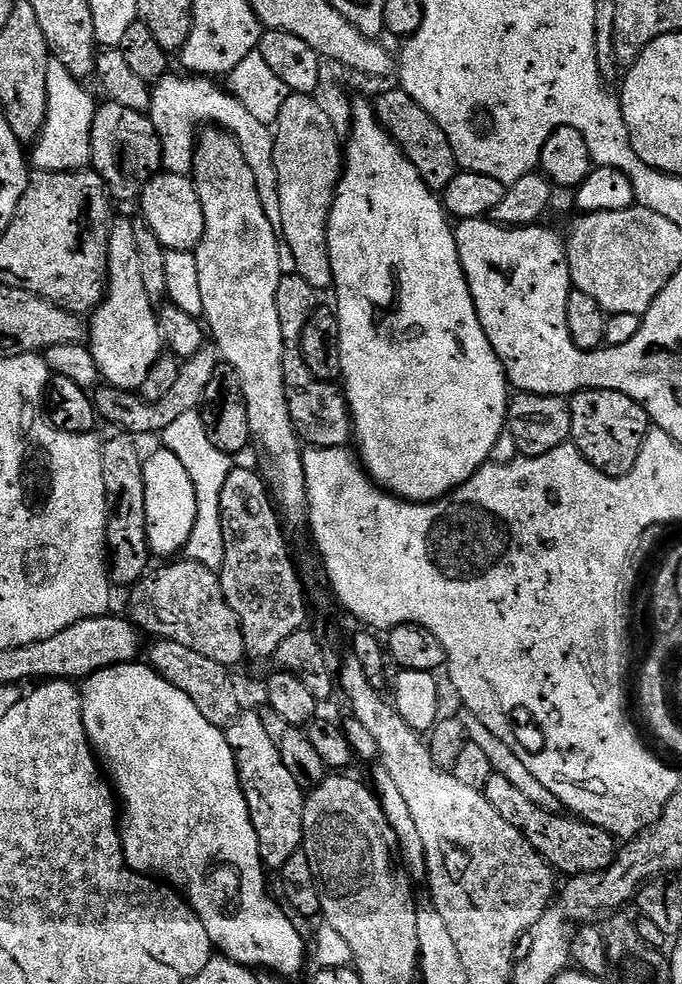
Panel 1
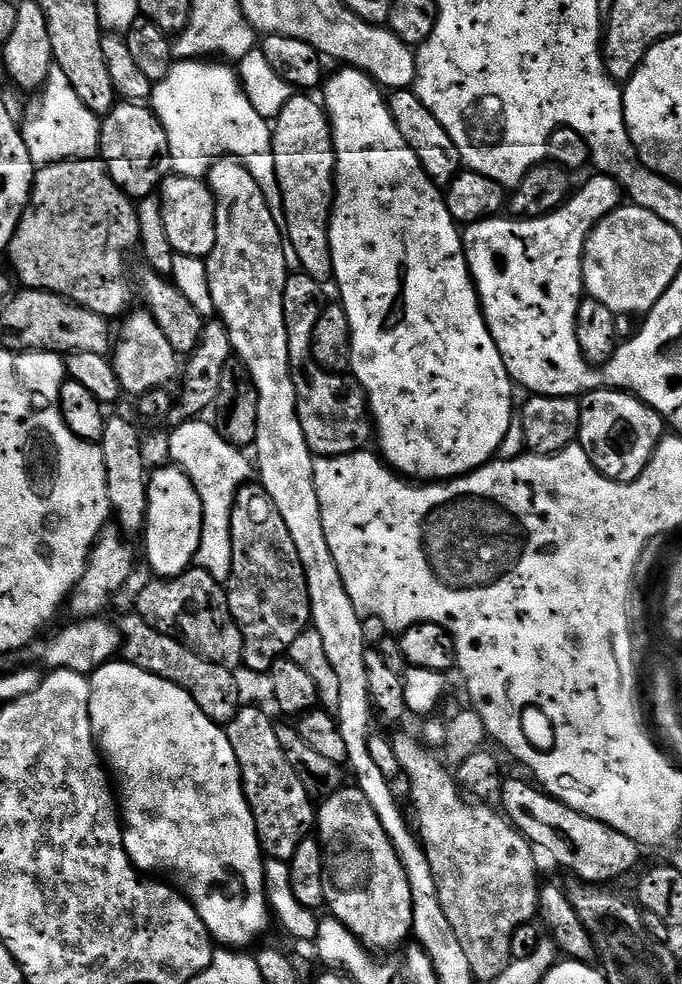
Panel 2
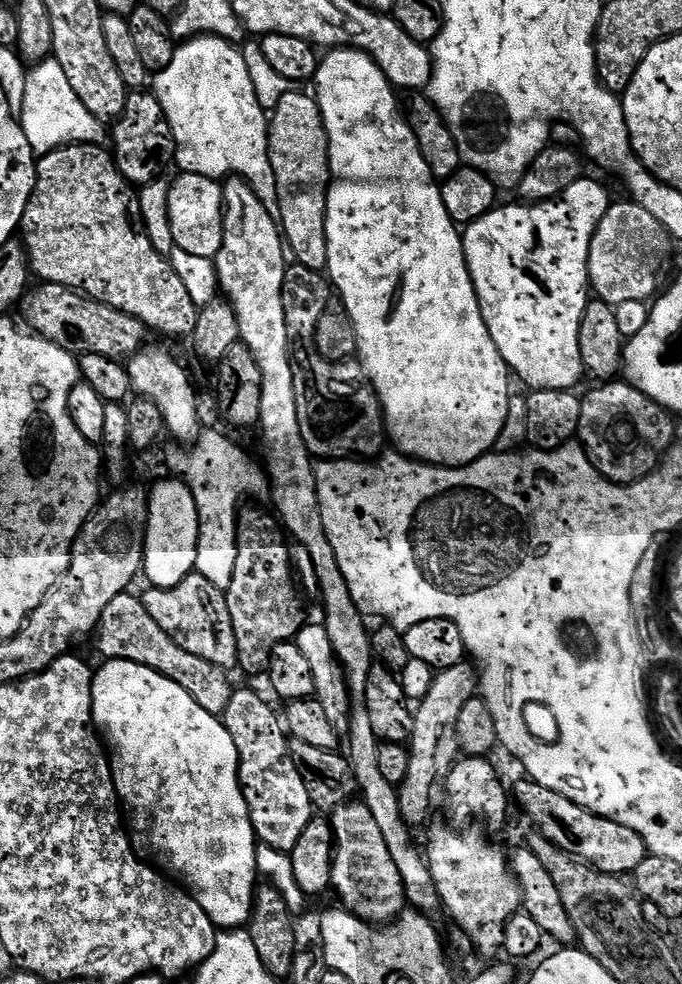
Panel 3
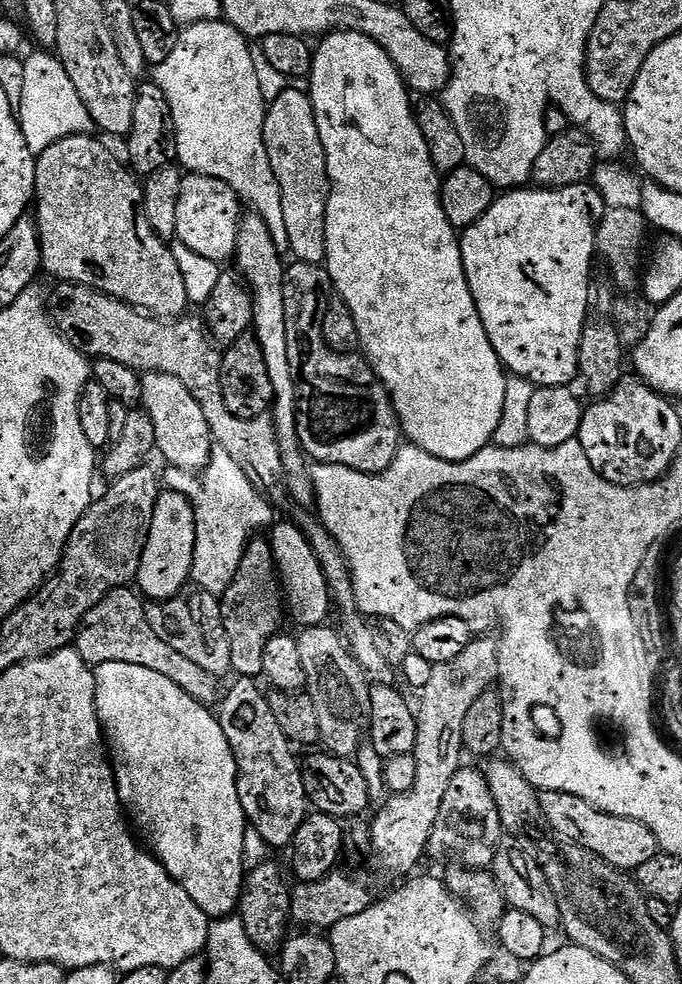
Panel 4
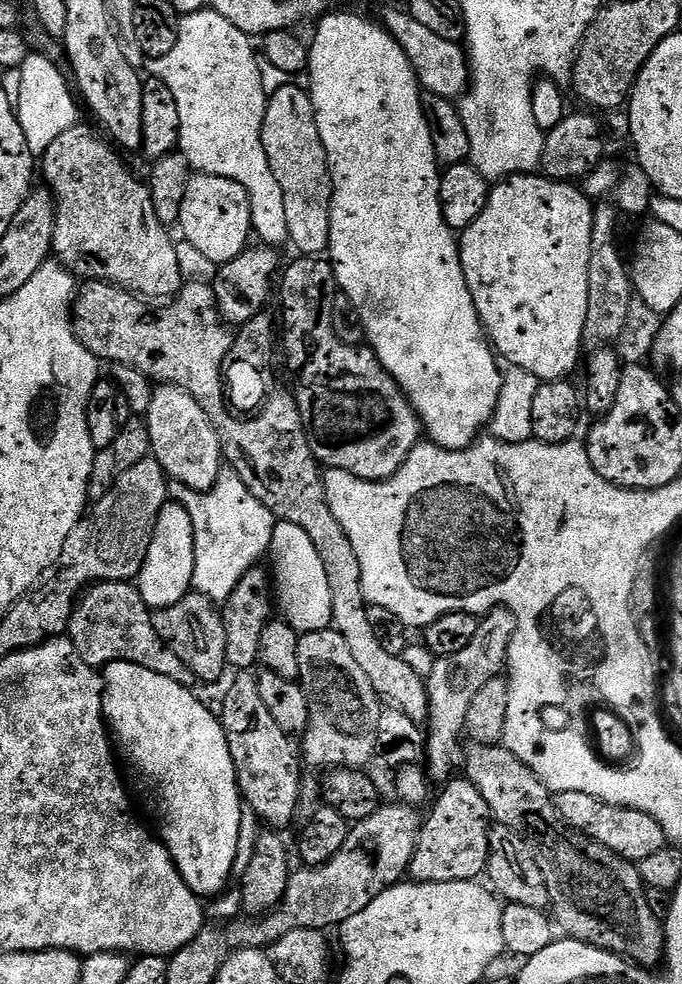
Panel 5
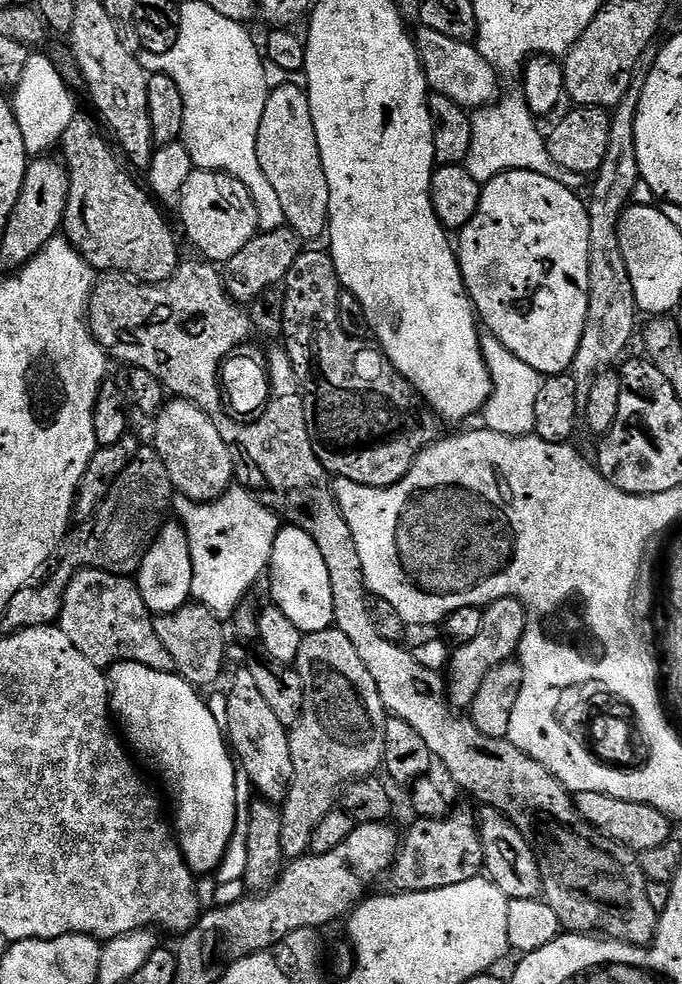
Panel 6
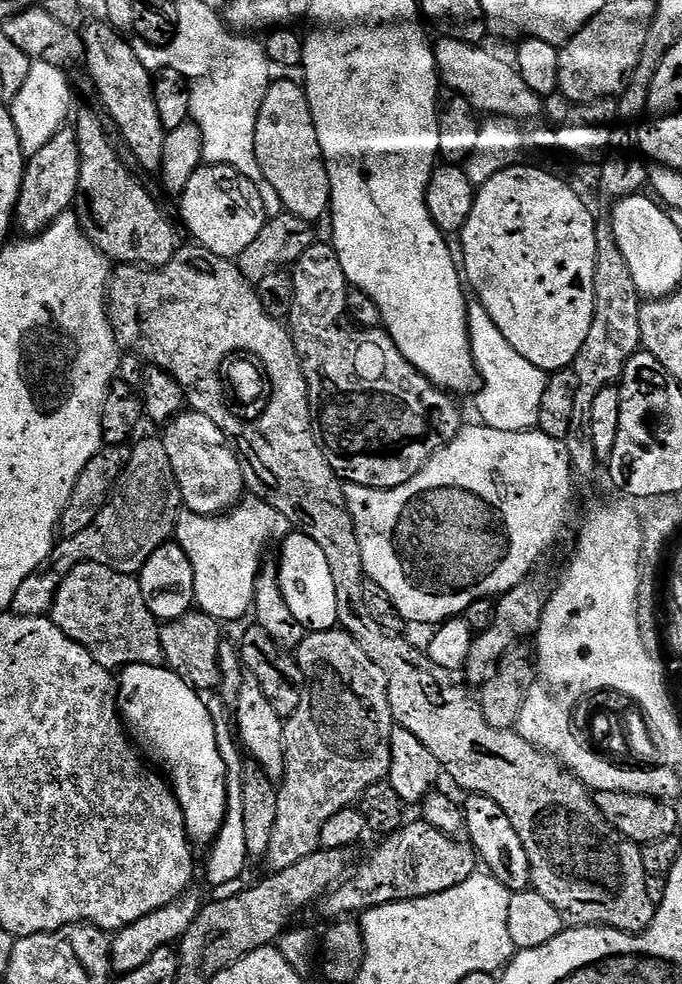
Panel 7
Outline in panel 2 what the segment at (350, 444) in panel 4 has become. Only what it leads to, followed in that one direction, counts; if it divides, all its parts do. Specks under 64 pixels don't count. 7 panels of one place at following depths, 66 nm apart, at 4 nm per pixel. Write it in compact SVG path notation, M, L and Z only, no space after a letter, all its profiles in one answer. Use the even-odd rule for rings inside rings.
M299 270L289 275L284 287L284 317L296 391L296 417L302 422L302 434L306 434L306 442L317 457L345 456L369 447L374 425L359 383L351 375L322 370L312 360L314 322L318 322L318 314L326 300L324 291L317 280Z

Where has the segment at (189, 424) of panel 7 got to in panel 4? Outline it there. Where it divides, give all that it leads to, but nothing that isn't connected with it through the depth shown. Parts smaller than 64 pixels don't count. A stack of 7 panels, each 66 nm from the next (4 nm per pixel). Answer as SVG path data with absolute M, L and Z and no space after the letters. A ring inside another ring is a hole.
M145 372L142 376L142 408L154 422L156 452L164 455L168 466L186 472L201 472L214 451L214 437L202 414L202 406L186 390L178 378L161 372Z

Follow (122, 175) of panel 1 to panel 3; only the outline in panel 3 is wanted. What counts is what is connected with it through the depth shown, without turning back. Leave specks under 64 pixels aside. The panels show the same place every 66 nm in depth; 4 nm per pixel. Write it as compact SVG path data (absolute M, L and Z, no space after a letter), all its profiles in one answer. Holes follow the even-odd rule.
M132 90L128 94L128 102L124 107L124 113L120 115L120 119L115 121L113 130L110 132L110 140L112 136L112 144L110 143L110 151L116 158L118 170L127 178L129 184L133 186L143 186L161 179L165 175L164 168L172 168L174 157L176 154L176 143L172 137L170 130L170 122L166 118L166 114L162 110L162 102L159 95L153 94L148 90Z

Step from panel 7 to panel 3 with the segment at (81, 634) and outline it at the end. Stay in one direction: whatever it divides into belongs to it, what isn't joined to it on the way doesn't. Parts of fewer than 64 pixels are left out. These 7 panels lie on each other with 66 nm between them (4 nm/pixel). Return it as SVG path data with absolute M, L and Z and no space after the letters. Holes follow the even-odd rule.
M131 591L123 592L106 610L102 610L100 625L94 633L96 644L100 647L104 660L129 660L138 662L138 666L146 666L182 686L202 710L223 717L226 706L230 706L230 698L234 685L228 681L229 673L223 668L214 666L214 662L206 662L206 658L198 658L198 654L190 654L190 650L182 650L154 618L146 610L143 599L139 595L132 596Z

